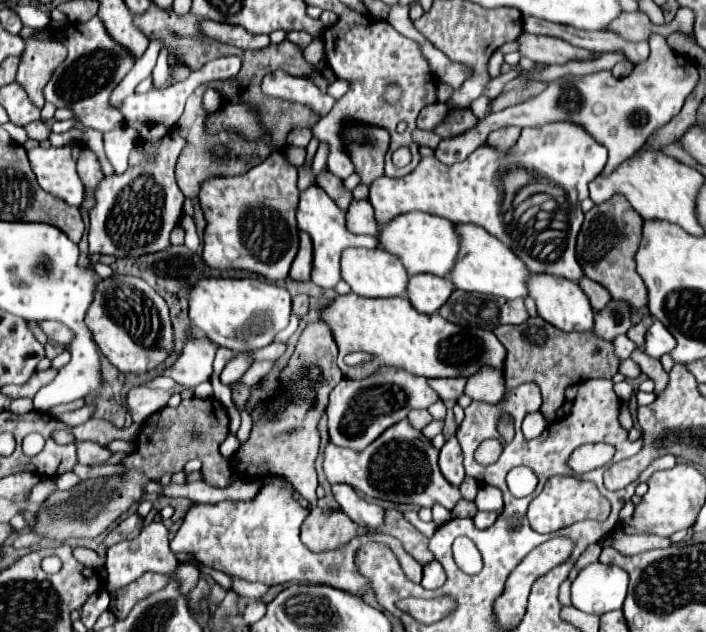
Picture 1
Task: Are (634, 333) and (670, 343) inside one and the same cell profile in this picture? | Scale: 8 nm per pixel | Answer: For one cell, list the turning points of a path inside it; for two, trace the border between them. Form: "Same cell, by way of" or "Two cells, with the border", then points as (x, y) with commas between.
Two cells, with the border (643, 350), (643, 346), (645, 345), (646, 333), (648, 332), (648, 329), (652, 326), (652, 323), (655, 321), (655, 319)

